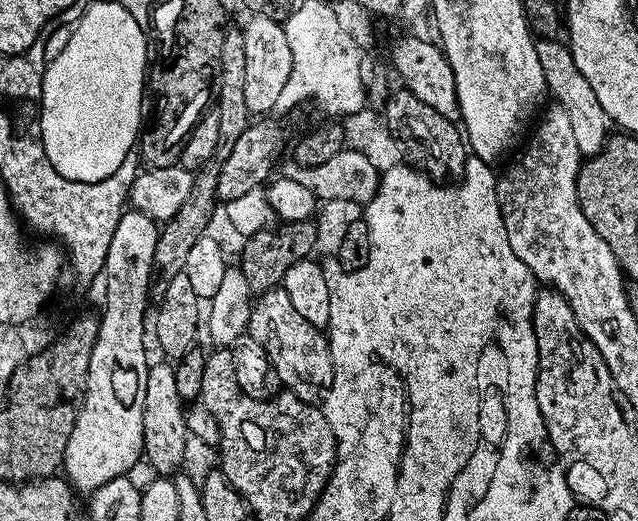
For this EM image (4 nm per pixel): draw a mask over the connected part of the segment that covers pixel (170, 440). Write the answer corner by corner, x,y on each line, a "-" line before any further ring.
168,360
147,371
147,395
143,404
143,445
144,460
157,475
173,475
185,461
186,406
183,404
179,390
175,387
175,368

